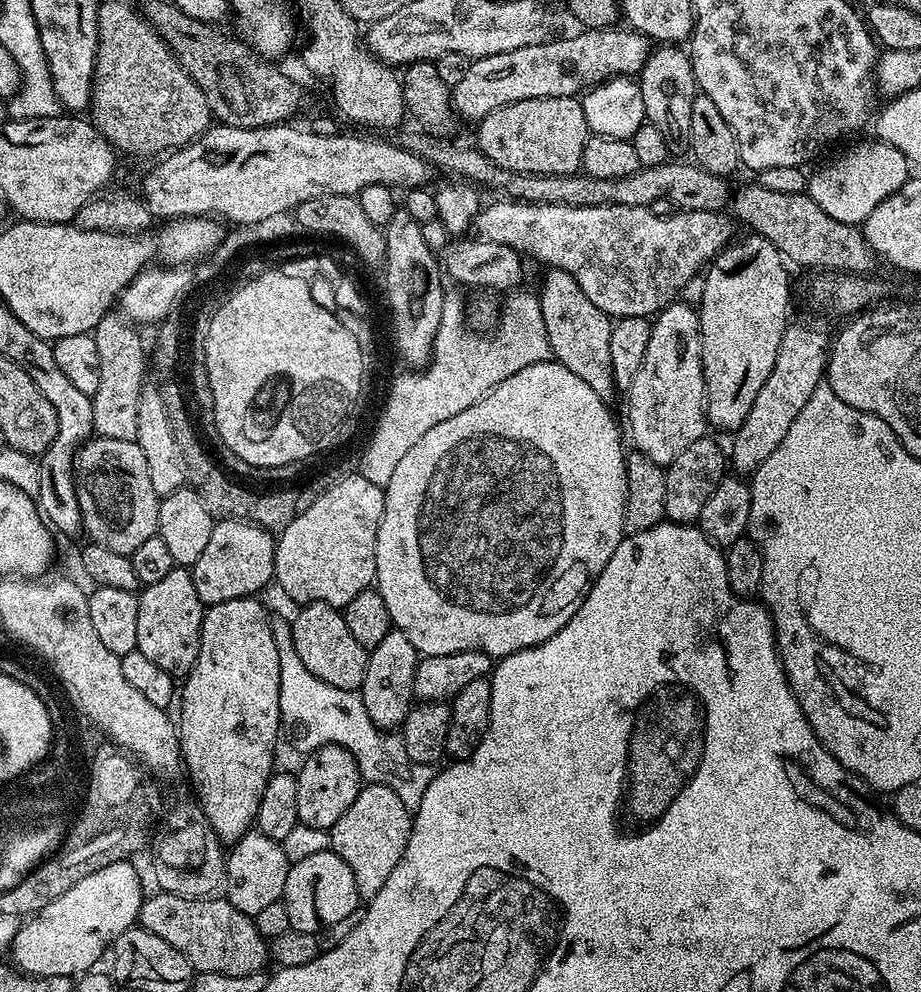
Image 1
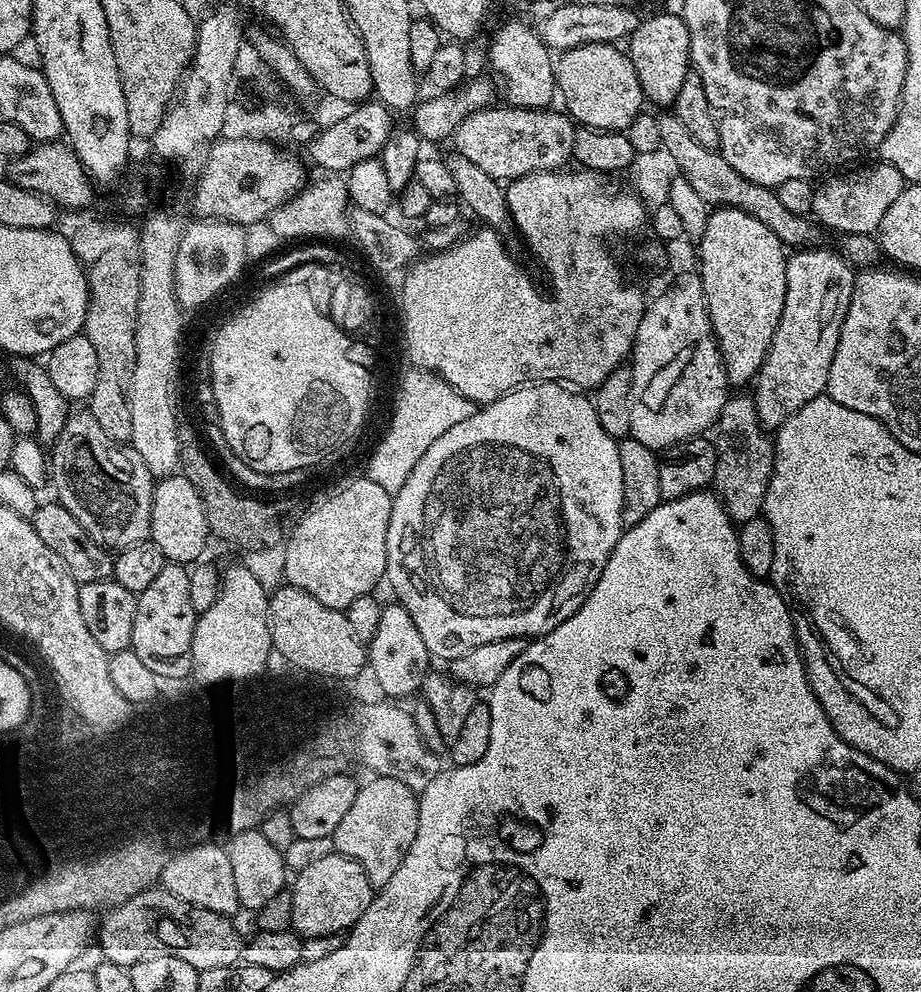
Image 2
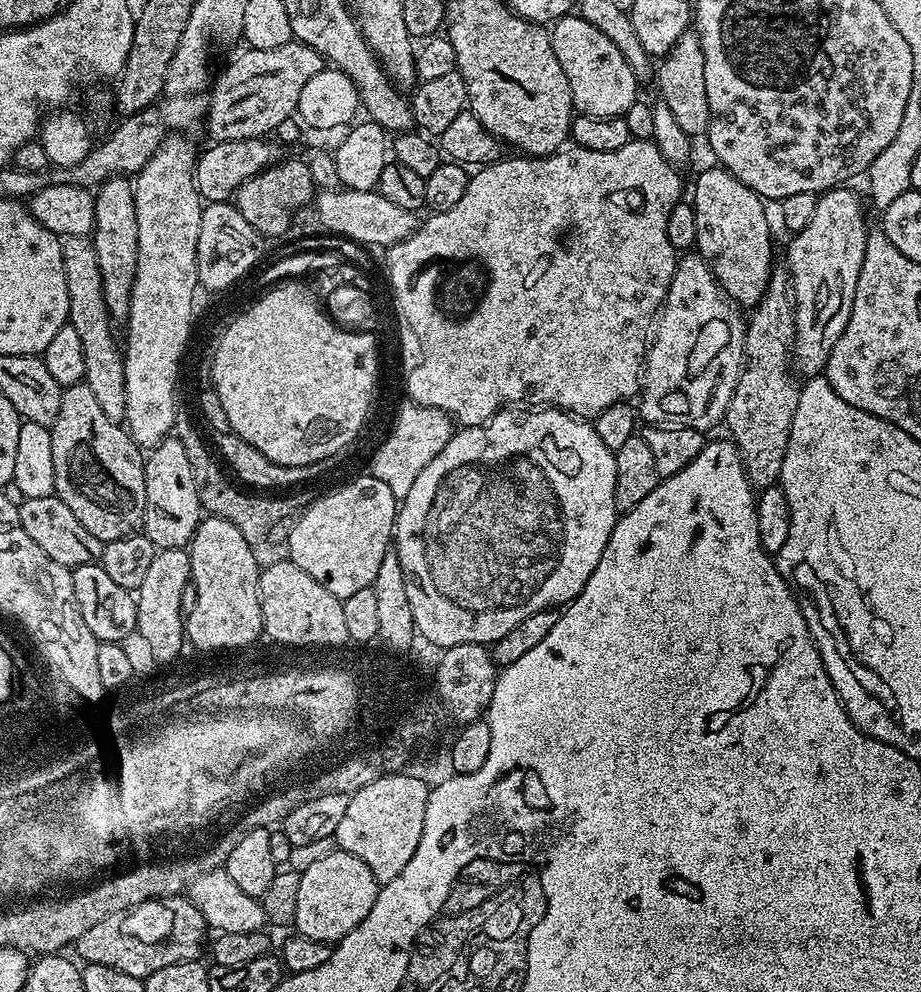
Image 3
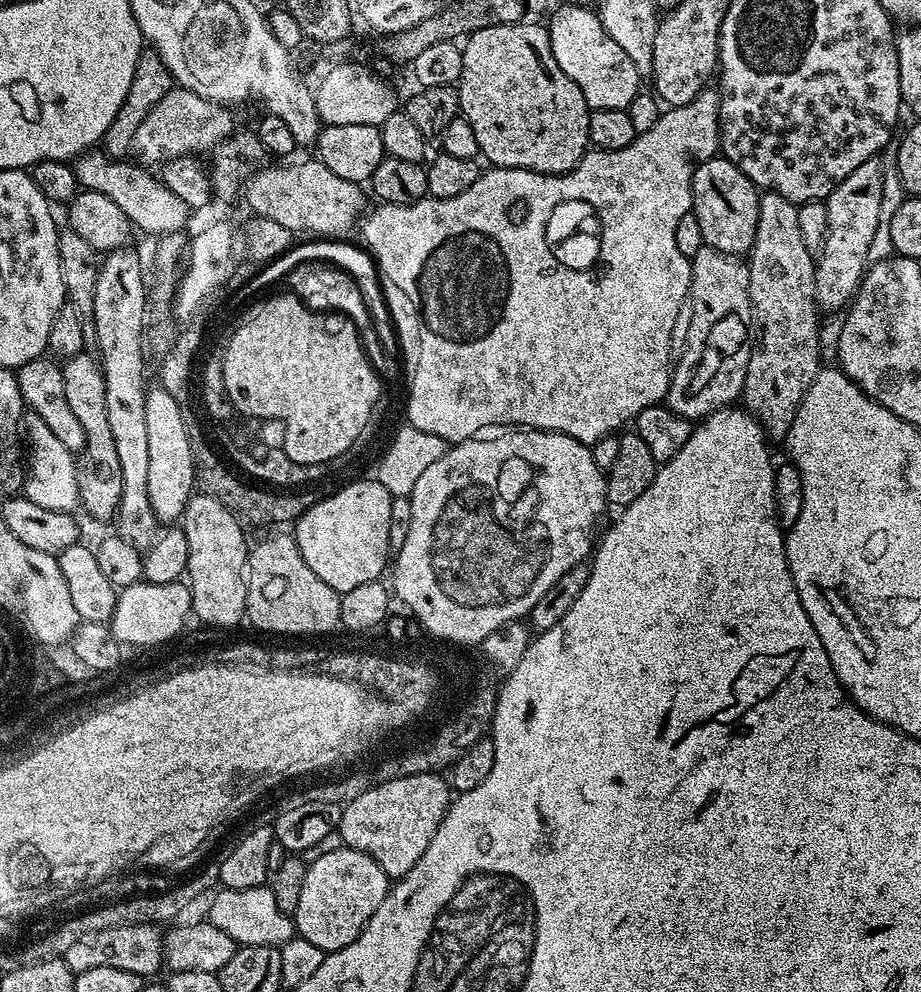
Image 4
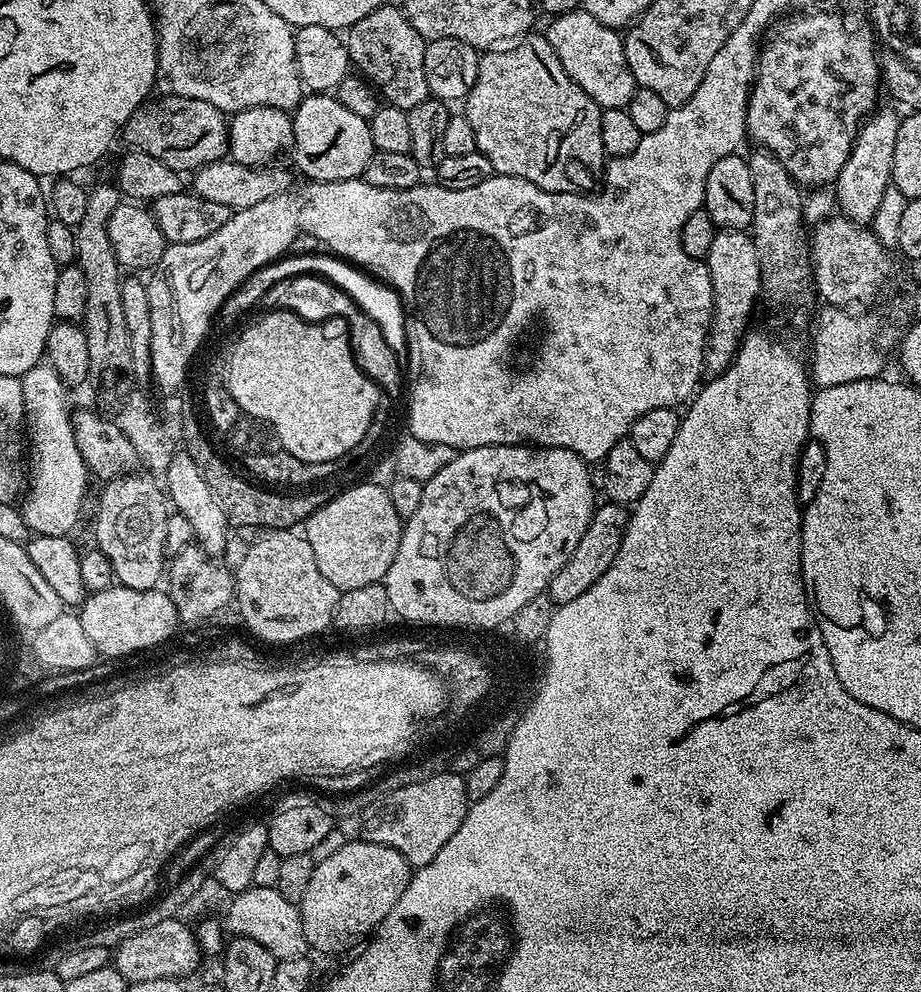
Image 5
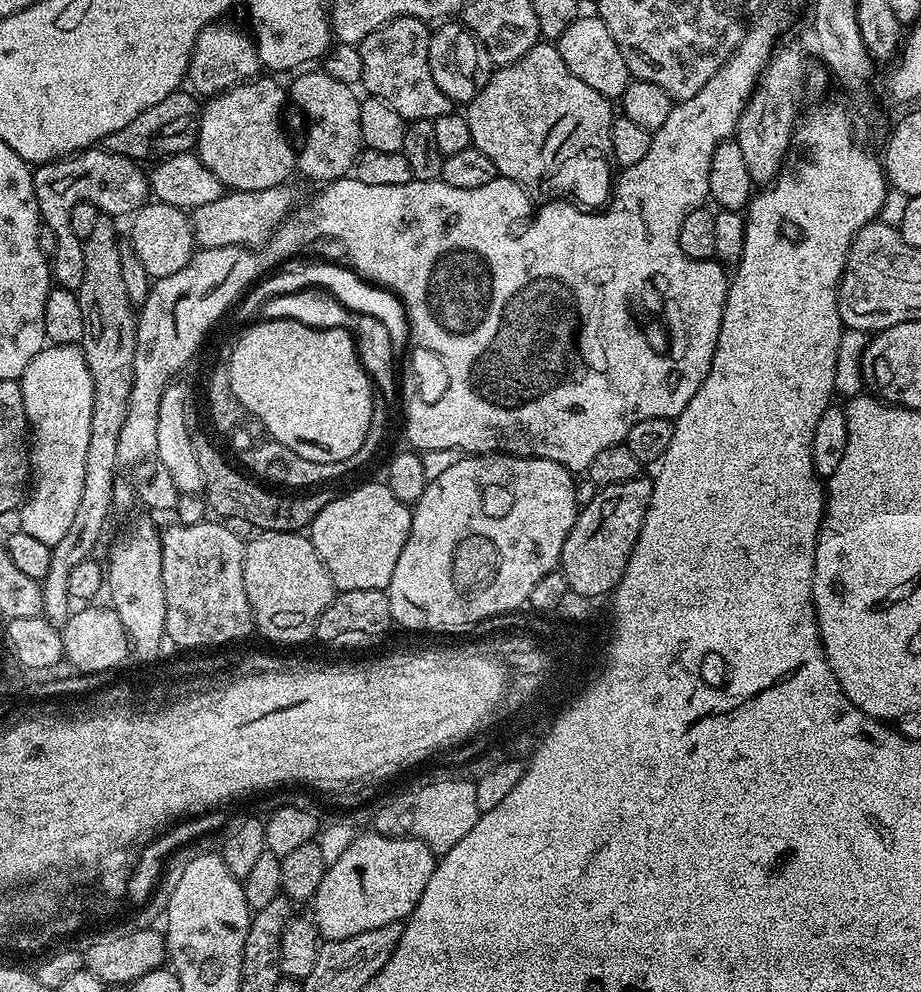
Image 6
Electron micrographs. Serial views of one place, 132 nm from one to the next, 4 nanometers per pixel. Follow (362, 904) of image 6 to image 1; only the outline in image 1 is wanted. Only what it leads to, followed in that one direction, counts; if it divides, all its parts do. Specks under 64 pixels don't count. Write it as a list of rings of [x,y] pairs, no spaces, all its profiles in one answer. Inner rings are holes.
[[[331,850],[313,854],[310,858],[302,858],[302,862],[291,862],[286,874],[286,890],[282,903],[286,906],[286,914],[290,914],[290,929],[293,932],[323,933],[325,928],[334,926],[334,922],[342,922],[342,918],[350,918],[350,914],[361,907],[358,886],[354,886],[354,874],[350,874],[350,866],[338,858]]]

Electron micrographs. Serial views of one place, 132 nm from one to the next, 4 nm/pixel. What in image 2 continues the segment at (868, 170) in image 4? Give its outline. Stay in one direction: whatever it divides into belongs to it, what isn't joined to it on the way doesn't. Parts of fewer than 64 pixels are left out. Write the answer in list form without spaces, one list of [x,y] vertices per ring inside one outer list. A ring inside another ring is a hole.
[[[805,246],[793,251],[786,262],[786,302],[782,306],[782,318],[778,330],[772,339],[768,357],[764,359],[754,381],[754,399],[760,426],[765,430],[775,430],[783,426],[788,419],[806,402],[825,395],[830,378],[830,362],[834,362],[834,350],[838,350],[838,334],[850,306],[854,290],[856,272],[839,251],[828,248]]]

